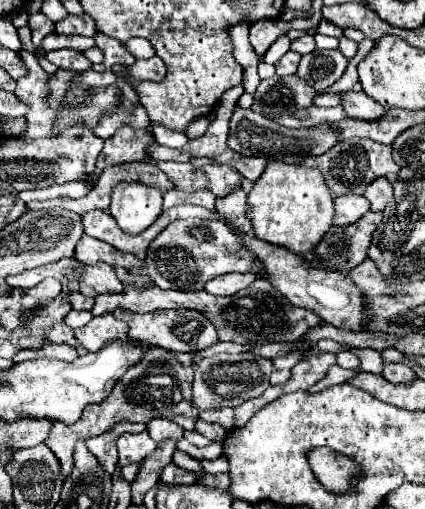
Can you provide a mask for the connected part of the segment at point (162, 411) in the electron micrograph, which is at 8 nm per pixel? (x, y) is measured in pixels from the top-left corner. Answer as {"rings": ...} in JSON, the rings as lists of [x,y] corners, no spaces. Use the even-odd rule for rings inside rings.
{"rings":[[[150,347],[148,351],[144,351],[142,359],[136,365],[132,365],[126,371],[126,375],[122,375],[122,379],[114,385],[108,399],[104,399],[98,405],[86,407],[82,417],[72,425],[64,425],[60,421],[54,423],[54,433],[50,433],[50,439],[46,439],[46,445],[54,451],[54,455],[58,455],[62,473],[68,475],[72,471],[72,453],[78,439],[84,441],[88,437],[96,437],[102,431],[110,429],[114,423],[120,423],[122,419],[132,423],[148,423],[156,417],[162,417],[162,419],[176,421],[182,429],[194,429],[194,423],[198,419],[198,409],[192,403],[194,369],[196,369],[196,363],[190,363],[188,367],[184,367],[176,359],[174,351],[168,351],[162,347]]]}

